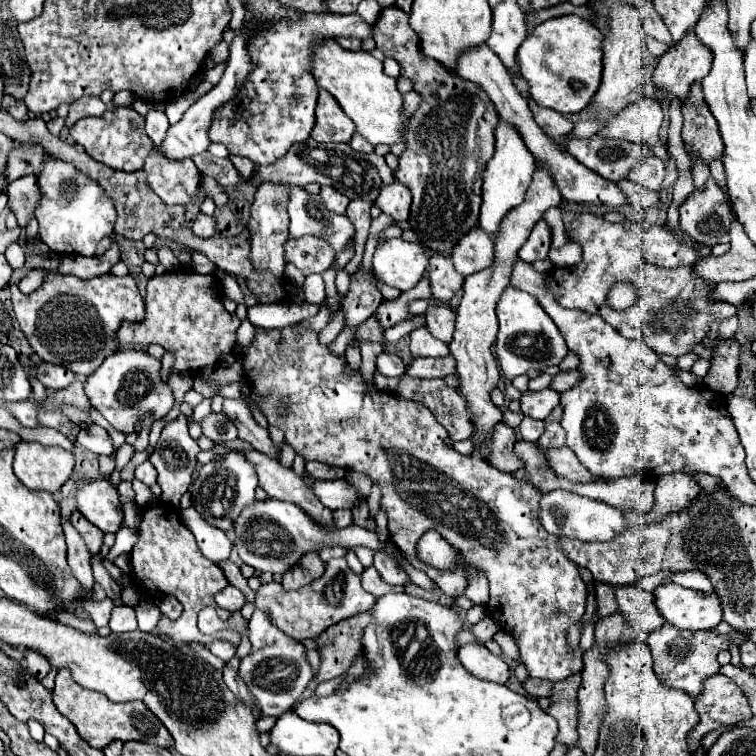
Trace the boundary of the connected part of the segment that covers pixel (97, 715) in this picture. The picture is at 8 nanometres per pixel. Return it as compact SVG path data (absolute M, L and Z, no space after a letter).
M61 668L57 678L55 678L53 702L55 702L57 710L65 718L71 720L71 724L77 728L79 736L91 748L103 750L113 740L121 740L121 742L137 740L137 742L145 742L145 744L173 746L171 734L165 730L161 720L153 712L149 712L149 708L141 700L131 700L131 702L125 702L125 704L111 702L101 692L93 692L93 690L87 690L83 686L77 686L77 682L71 678L71 670L69 668Z

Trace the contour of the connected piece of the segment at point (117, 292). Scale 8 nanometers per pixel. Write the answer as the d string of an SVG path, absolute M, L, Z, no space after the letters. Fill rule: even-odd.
M39 242L39 250L41 254L27 254L25 266L21 270L15 270L9 280L15 316L31 348L43 362L59 364L77 376L91 376L101 366L101 362L119 348L117 330L121 322L139 322L141 318L145 318L145 304L139 294L137 282L131 274L121 278L103 274L93 280L63 276L57 270L57 254L51 254L51 250L43 242ZM37 268L47 272L43 284L35 292L23 294L19 290L21 278Z

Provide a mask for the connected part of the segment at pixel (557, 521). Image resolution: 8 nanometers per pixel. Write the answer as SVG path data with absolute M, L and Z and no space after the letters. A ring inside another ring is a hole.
M555 490L541 496L539 502L539 520L541 526L555 536L567 536L577 538L583 542L609 542L615 536L619 536L625 528L623 512L615 506L609 506L599 500L589 500L577 494L569 494L567 490Z

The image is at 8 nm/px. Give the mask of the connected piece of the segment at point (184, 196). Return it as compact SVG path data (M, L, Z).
M155 146L147 156L143 170L153 192L169 206L185 206L201 192L201 172L191 158L171 160Z

